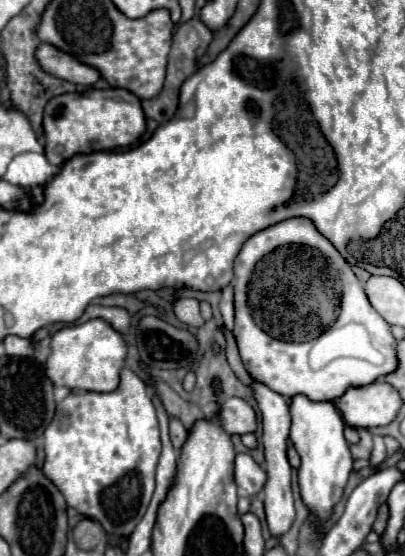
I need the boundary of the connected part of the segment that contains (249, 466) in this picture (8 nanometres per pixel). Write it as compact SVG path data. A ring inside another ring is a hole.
M236 454L236 484L252 498L266 486L266 472L254 462L250 454Z

